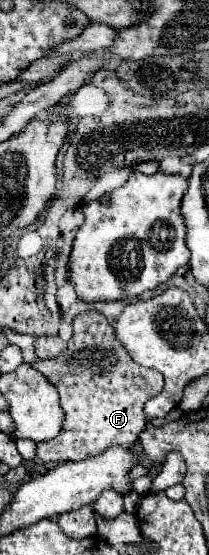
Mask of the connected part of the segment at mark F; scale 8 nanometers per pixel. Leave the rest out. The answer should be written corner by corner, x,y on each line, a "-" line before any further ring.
88,310
82,312
74,318
74,334
68,342
68,348
52,358
52,360
38,360
36,364
32,364
38,372
42,372
56,388
60,394
60,406
66,412
64,424
60,434
54,440
48,442
40,442
38,444
38,458
42,462
78,462
78,460
86,460
90,456
100,456
102,452
106,452
112,446
122,446
122,448
132,448
140,436
140,432
146,428
146,418
144,418
144,404
154,398
162,386
164,386
164,378
148,368
138,366
136,362
132,362
132,358
128,356
126,348
116,340
114,336
114,328
112,324
106,320
104,314

